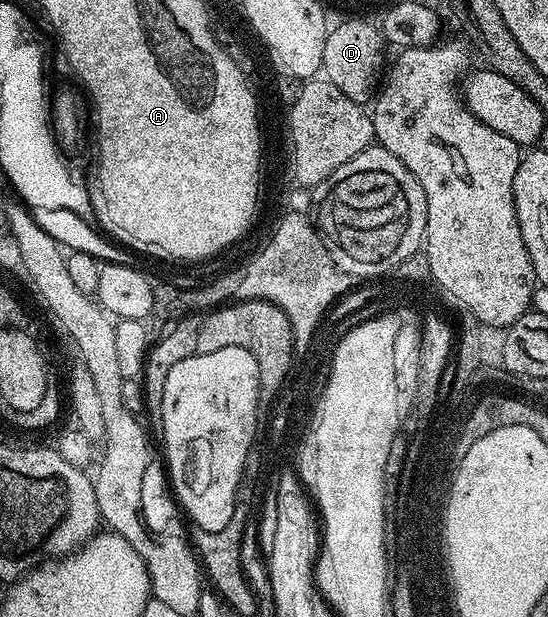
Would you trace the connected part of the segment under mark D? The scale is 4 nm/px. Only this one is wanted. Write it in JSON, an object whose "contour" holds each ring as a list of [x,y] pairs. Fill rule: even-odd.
{"contour":[[[347,17],[340,28],[327,33],[325,48],[322,53],[322,72],[333,85],[341,89],[341,93],[345,93],[351,100],[362,103],[368,102],[371,97],[370,93],[368,95],[368,92],[376,88],[380,75],[384,70],[385,49],[387,50],[387,45],[383,38],[382,30],[376,24],[374,26],[363,19]]]}

